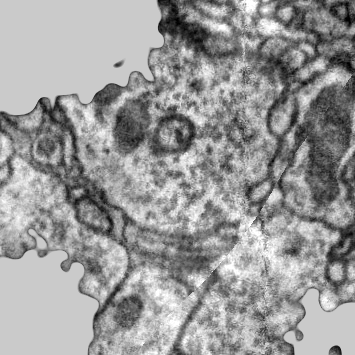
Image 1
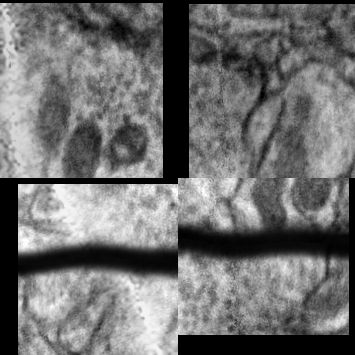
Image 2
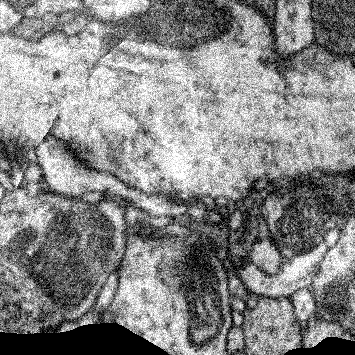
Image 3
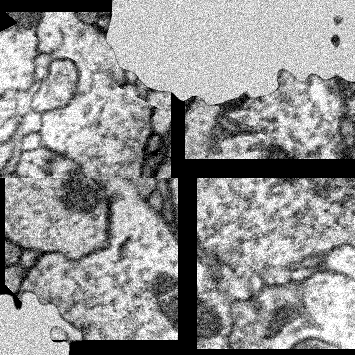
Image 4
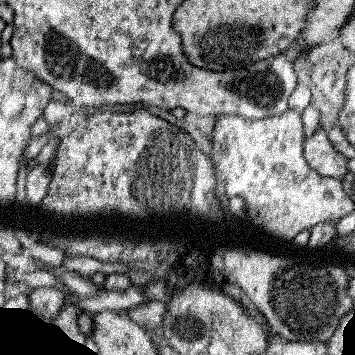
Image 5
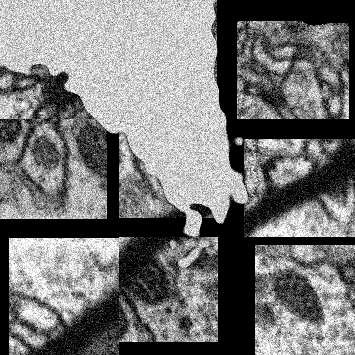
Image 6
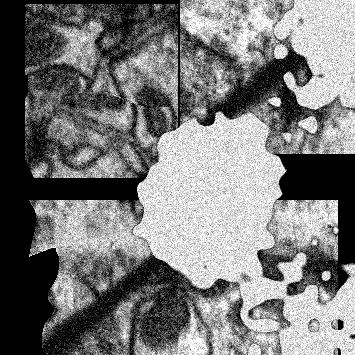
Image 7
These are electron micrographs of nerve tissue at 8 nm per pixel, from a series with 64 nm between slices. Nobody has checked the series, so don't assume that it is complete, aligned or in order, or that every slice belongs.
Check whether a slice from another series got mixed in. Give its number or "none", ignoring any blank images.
3

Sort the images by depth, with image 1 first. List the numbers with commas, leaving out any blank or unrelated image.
1, 2, 4, 5, 6, 7

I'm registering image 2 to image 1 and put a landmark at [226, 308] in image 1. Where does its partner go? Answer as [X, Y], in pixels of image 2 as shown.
[195, 265]

